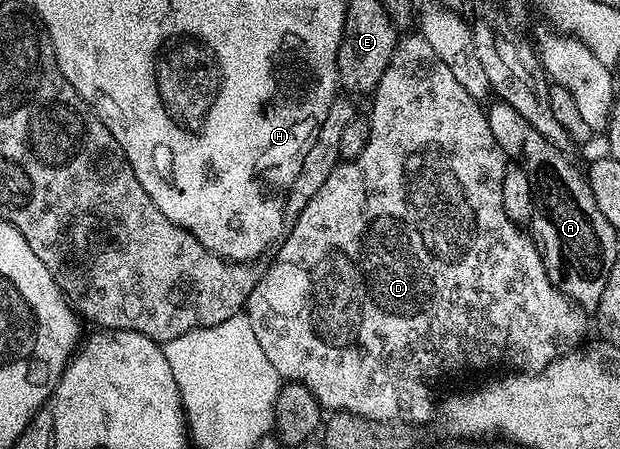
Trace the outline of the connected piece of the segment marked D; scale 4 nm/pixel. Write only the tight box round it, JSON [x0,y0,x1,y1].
[244,32,587,424]

